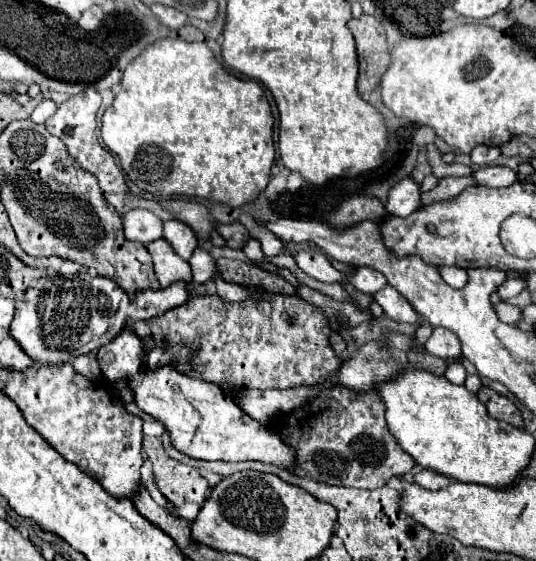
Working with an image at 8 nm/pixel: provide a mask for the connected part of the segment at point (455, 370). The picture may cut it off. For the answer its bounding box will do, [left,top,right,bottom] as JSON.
[444,363,466,385]

